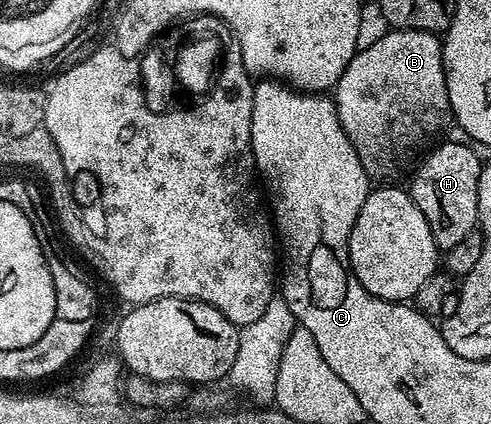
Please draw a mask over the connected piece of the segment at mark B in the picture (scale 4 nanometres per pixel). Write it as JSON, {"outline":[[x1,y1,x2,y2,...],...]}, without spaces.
{"outline":[[392,28,373,47,356,52,335,85,333,100,341,127,349,143,353,143,365,171,369,175,393,172,418,145,425,144,427,137,442,127,443,120,448,120,451,104,445,83,442,40,424,29]]}

